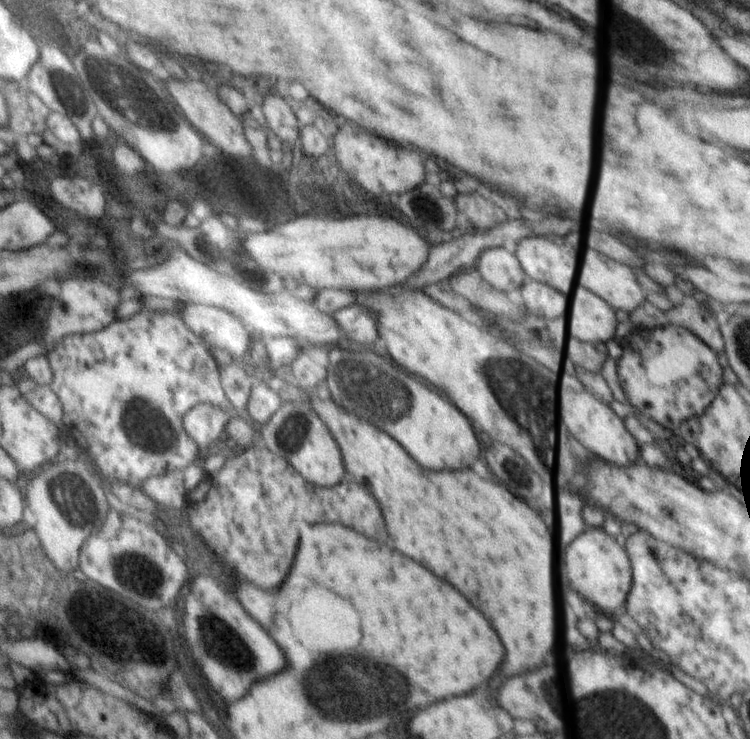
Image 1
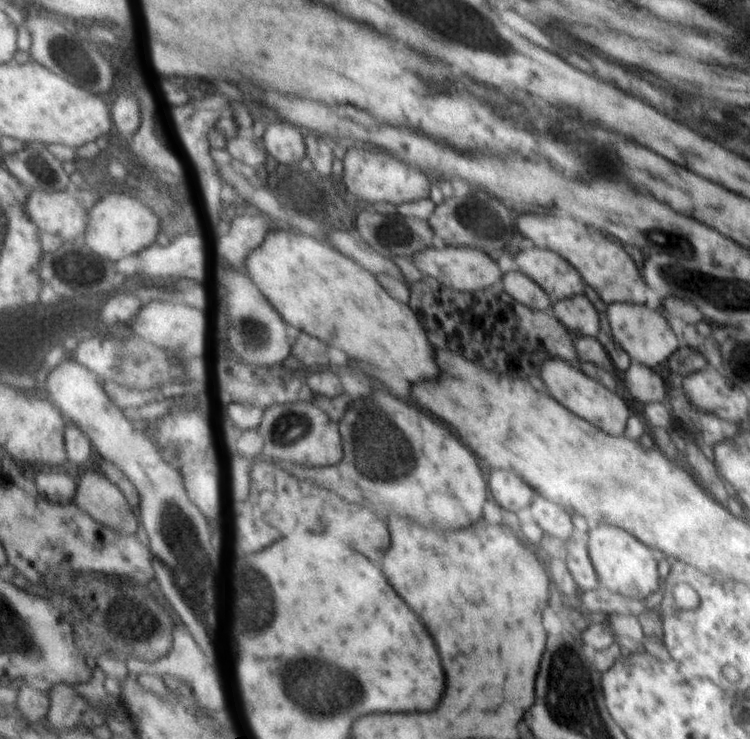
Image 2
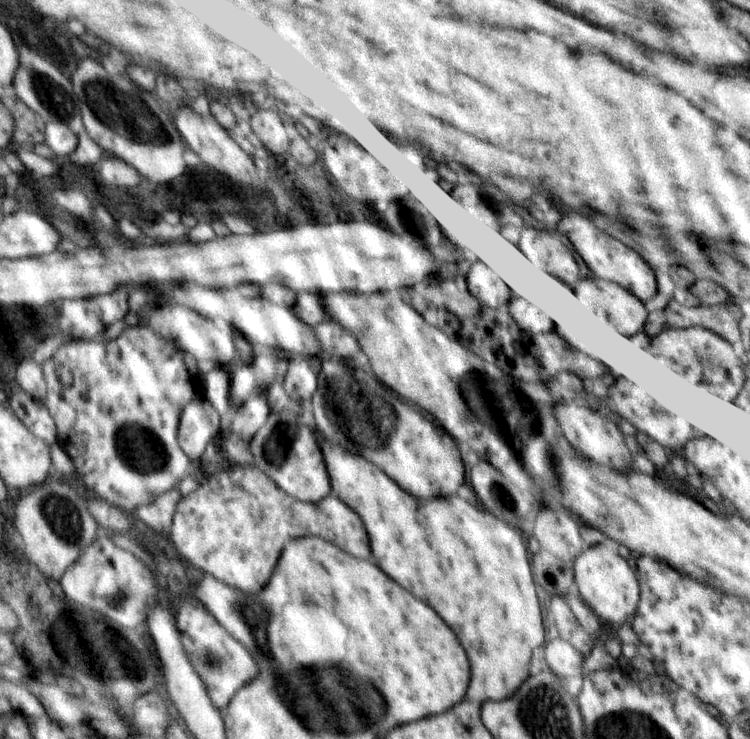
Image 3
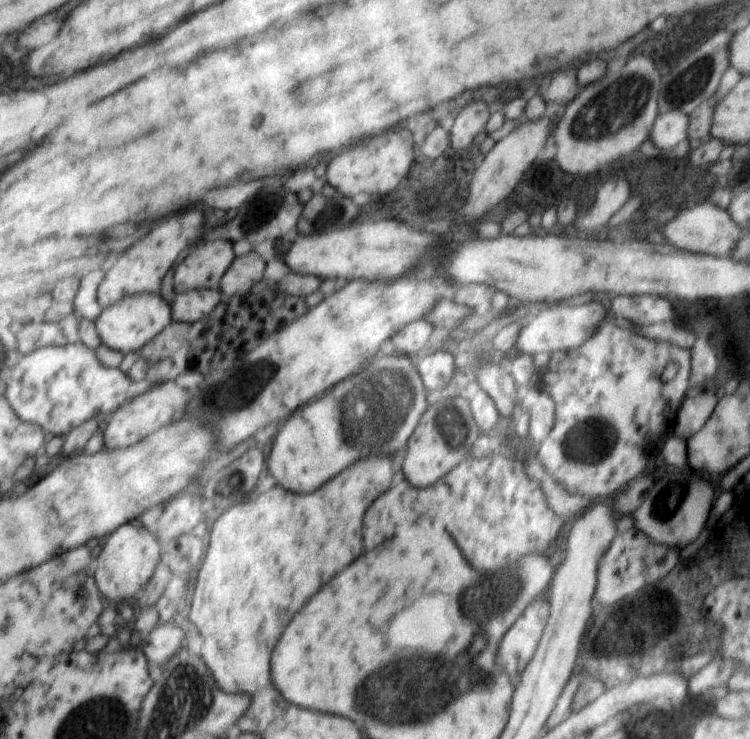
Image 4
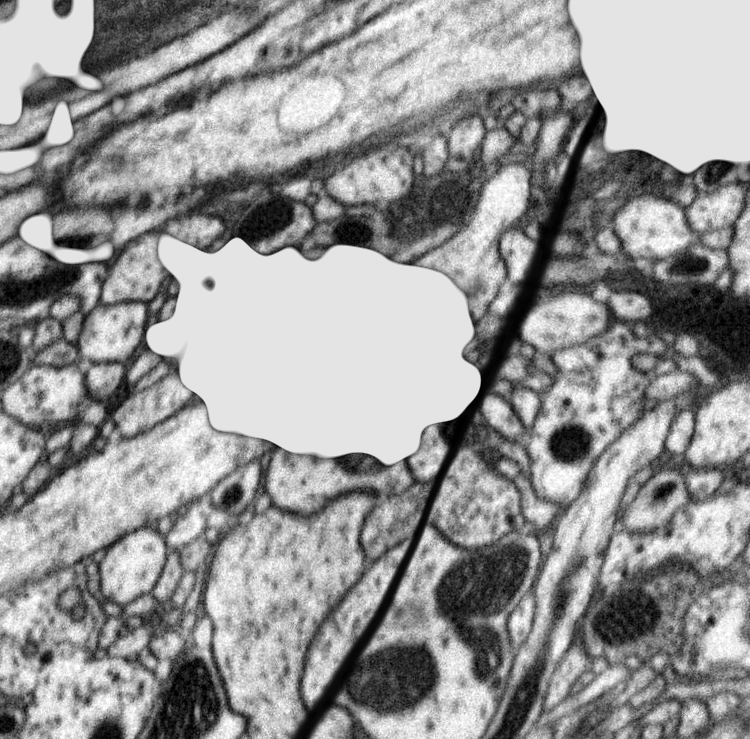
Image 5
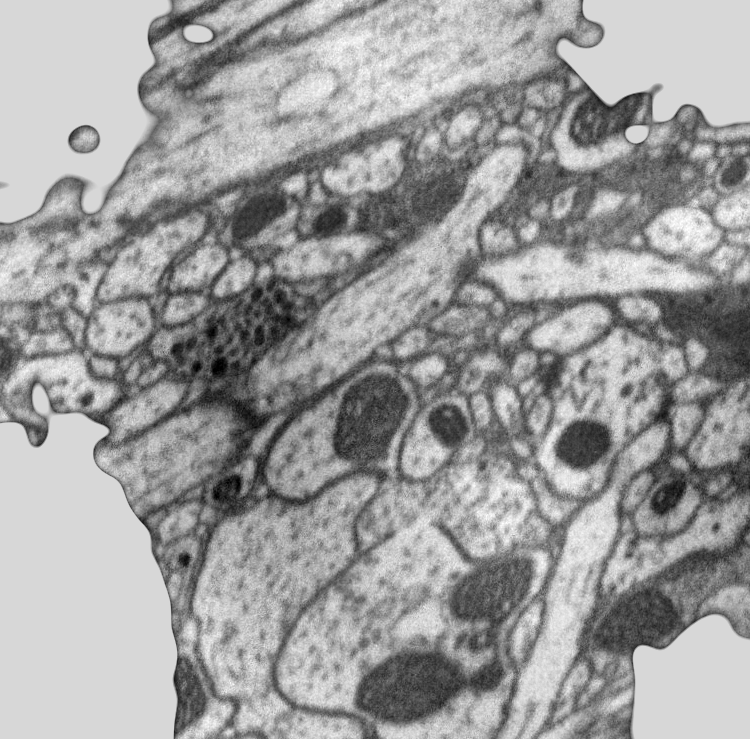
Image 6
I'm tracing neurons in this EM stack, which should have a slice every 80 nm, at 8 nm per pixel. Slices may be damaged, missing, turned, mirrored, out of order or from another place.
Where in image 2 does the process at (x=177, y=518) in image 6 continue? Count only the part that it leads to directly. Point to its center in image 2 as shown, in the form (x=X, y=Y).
(x=552, y=520)

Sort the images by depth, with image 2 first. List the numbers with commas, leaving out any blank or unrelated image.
2, 5, 6, 4, 3, 1

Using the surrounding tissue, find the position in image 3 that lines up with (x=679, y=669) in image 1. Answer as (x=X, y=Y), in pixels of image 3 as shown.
(x=682, y=686)

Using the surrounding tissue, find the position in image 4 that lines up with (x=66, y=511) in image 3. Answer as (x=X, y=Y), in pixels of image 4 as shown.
(x=670, y=494)

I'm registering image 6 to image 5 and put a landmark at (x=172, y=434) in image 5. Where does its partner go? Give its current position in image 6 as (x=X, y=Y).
(x=168, y=432)

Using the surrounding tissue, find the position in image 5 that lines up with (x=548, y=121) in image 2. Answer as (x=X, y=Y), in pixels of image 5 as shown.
(x=202, y=124)

